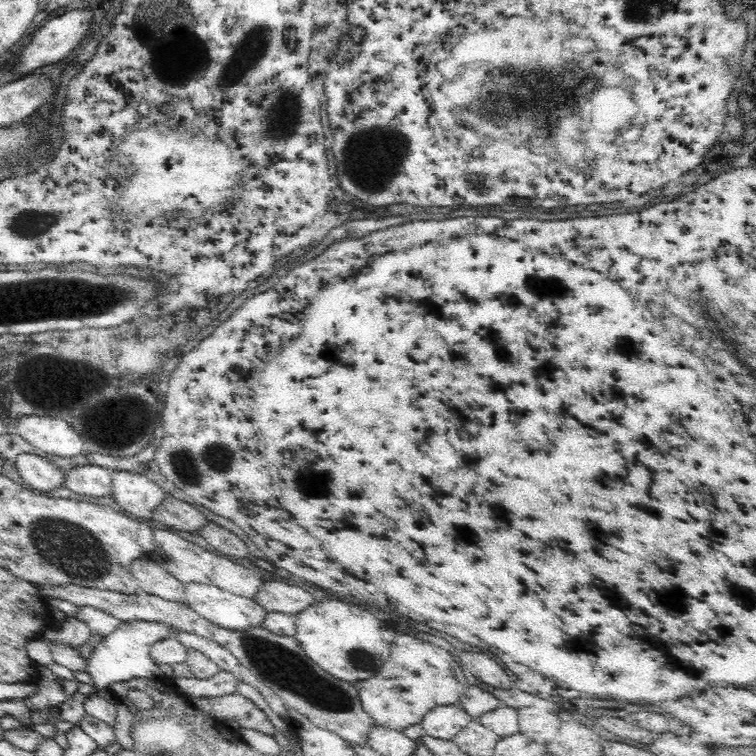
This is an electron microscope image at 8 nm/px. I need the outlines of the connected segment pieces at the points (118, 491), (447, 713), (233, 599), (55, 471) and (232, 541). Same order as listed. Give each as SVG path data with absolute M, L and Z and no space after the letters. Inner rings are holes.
M112 472L110 497L133 518L150 518L156 506L167 495L164 488L148 476L130 472Z
M460 705L436 706L424 715L421 727L432 738L453 741L470 721L472 717Z
M183 584L185 604L212 624L231 631L262 625L267 615L253 599L222 590L211 584Z
M20 454L16 456L15 468L27 488L42 493L63 488L65 472L40 456Z
M207 521L205 526L202 526L197 533L204 538L204 540L216 548L221 554L226 556L233 556L234 558L249 558L247 546L236 538L236 536L225 530L222 526L218 526L212 521Z

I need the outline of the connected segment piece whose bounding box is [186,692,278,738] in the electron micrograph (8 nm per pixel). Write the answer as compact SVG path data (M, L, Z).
M238 692L214 697L186 695L186 699L194 709L210 717L223 721L236 719L242 728L256 730L272 738L276 736L278 724Z

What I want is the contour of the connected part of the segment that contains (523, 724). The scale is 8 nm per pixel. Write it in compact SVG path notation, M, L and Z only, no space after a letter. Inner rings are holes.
M523 707L518 711L519 732L533 741L548 744L560 730L560 718L552 712L540 712L536 708Z

